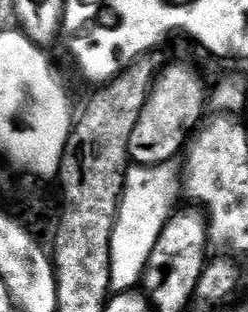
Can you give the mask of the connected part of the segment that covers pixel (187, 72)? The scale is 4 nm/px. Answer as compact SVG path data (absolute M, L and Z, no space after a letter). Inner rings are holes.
M179 64L168 68L154 80L147 102L143 106L143 114L139 114L135 130L131 130L129 159L134 165L168 165L168 160L184 149L195 125L202 119L201 111L205 104L207 108L207 88L205 92L204 86L192 70Z

